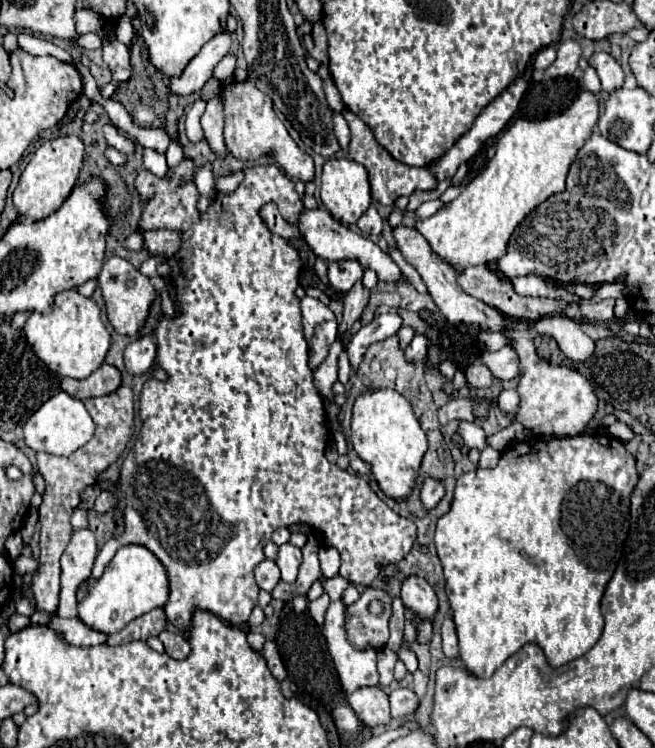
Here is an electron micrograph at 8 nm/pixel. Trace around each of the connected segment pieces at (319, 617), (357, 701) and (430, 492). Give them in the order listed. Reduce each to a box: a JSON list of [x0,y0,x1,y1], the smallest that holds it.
[[308,594,330,626],[346,686,390,728],[420,478,444,510]]

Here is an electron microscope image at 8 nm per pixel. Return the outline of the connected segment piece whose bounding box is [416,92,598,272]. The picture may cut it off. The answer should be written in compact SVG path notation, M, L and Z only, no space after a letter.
M582 92L572 106L558 116L538 122L522 118L510 122L498 138L496 154L486 170L476 176L456 200L444 204L434 216L418 220L416 230L456 272L468 266L496 262L496 258L506 254L514 228L540 202L564 190L568 168L576 152L590 138L596 122L598 98L592 92Z

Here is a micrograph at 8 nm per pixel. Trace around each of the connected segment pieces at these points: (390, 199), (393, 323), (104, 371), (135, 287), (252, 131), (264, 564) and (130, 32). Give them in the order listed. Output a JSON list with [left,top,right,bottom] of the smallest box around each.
[[342,110,438,206],[348,312,402,370],[60,364,122,402],[98,256,156,338],[220,80,314,182],[254,560,280,592],[117,16,134,46]]

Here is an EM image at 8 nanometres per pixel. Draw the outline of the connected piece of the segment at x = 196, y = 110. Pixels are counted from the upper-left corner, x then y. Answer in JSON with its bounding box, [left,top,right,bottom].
[185,100,206,143]

